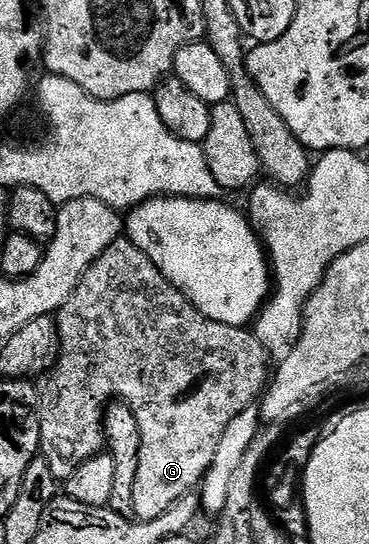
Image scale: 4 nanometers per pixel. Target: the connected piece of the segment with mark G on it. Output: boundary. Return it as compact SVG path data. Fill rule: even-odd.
M120 238L116 242L112 242L112 246L108 246L108 250L104 250L104 254L100 254L100 258L96 258L96 262L92 262L90 269L84 274L84 278L76 286L76 290L68 298L68 302L56 314L58 322L58 360L49 369L46 380L46 392L41 393L40 396L40 411L42 414L42 447L40 454L48 462L48 466L52 466L52 474L59 482L66 481L85 460L90 460L92 457L99 455L104 448L104 417L106 409L111 401L115 400L127 404L129 408L136 414L136 422L140 426L140 458L138 459L138 469L136 470L136 494L134 495L134 516L139 520L151 520L152 518L160 518L160 514L164 514L168 510L168 506L172 506L172 502L179 500L184 494L195 491L201 485L202 480L206 476L209 467L212 466L212 460L216 455L216 448L220 443L220 438L224 435L224 430L227 429L229 422L236 415L240 414L246 407L253 405L255 401L263 395L264 389L268 384L268 377L272 372L272 364L270 368L271 357L268 355L266 349L262 347L261 343L257 340L253 331L246 328L237 328L236 326L224 326L224 322L212 322L212 318L208 318L204 314L200 314L200 310L196 310L196 306L192 306L192 302L182 292L177 292L172 285L170 285L164 278L164 274L160 274L160 270L148 258L148 254L144 254L144 250L137 248L134 243L128 239Z

